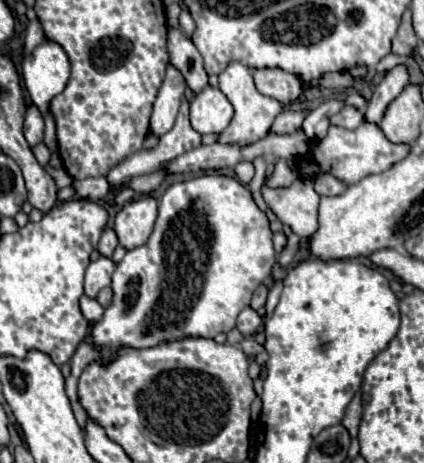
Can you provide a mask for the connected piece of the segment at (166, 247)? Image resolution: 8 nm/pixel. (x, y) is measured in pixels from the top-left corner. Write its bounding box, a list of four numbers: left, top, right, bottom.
[92,175,276,359]

